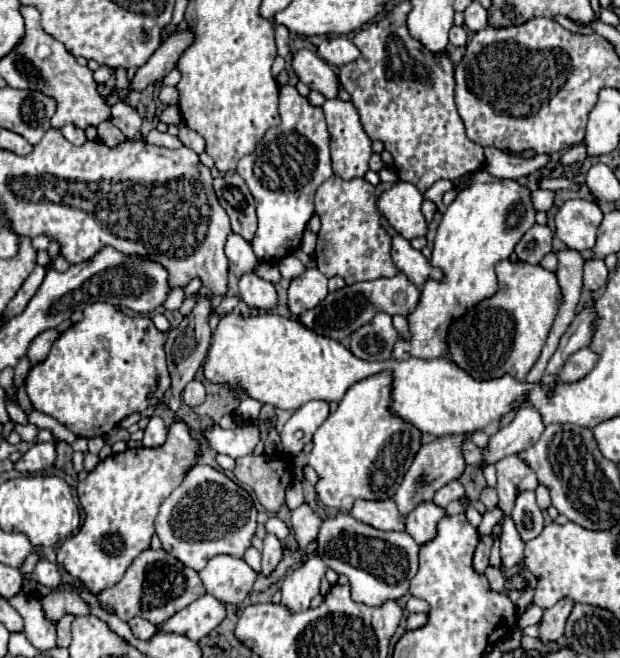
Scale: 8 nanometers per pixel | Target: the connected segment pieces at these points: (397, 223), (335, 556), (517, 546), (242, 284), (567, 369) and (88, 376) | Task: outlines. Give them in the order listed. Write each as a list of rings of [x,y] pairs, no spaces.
[[[397,181],[391,189],[383,191],[377,199],[377,209],[389,225],[405,239],[415,239],[427,233],[427,223],[421,213],[423,195],[413,183]]]
[[[339,513],[323,521],[317,535],[319,557],[329,569],[345,575],[351,585],[351,597],[357,603],[381,605],[389,599],[399,599],[407,593],[411,577],[417,573],[419,545],[407,531],[379,531],[371,525],[355,521],[349,513]]]
[[[507,515],[501,523],[503,535],[501,535],[501,561],[505,567],[513,567],[521,563],[523,559],[523,539],[517,535],[517,529],[513,527],[511,515]]]
[[[255,271],[241,275],[239,279],[239,293],[247,307],[257,309],[271,309],[277,305],[277,293],[273,283],[261,279]]]
[[[583,347],[581,351],[569,355],[569,359],[565,361],[565,365],[559,373],[559,381],[563,381],[563,383],[579,381],[595,367],[595,363],[597,363],[597,355],[593,351],[589,351],[587,347]]]
[[[91,303],[83,309],[83,319],[59,335],[47,359],[29,371],[25,379],[27,395],[37,411],[55,417],[77,437],[103,437],[121,419],[163,401],[163,395],[171,385],[165,357],[167,335],[169,333],[159,331],[149,317],[129,317],[109,303]]]

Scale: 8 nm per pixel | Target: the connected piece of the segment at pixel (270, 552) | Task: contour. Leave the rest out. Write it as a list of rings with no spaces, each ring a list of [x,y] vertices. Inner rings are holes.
[[[267,533],[267,537],[265,537],[265,547],[263,547],[263,561],[261,561],[261,565],[263,565],[261,571],[263,571],[265,575],[275,569],[275,565],[277,565],[279,559],[281,559],[281,553],[283,553],[283,545],[281,545],[281,541],[277,539],[277,535]]]

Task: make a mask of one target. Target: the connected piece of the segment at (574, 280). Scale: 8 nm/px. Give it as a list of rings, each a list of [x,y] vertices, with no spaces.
[[[561,249],[561,251],[557,251],[557,259],[559,259],[557,279],[559,279],[559,285],[563,289],[565,299],[563,299],[559,315],[557,315],[557,319],[553,323],[553,329],[551,329],[551,333],[547,337],[547,343],[543,347],[543,353],[541,353],[539,361],[533,365],[533,369],[525,377],[529,383],[535,383],[535,381],[539,381],[543,377],[545,367],[547,367],[549,359],[553,357],[561,335],[567,331],[569,323],[575,317],[575,307],[577,307],[579,297],[581,297],[581,271],[583,271],[581,253],[573,251],[573,249]]]

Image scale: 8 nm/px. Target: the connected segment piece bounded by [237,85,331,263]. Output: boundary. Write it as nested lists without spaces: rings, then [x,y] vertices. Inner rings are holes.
[[[283,85],[279,91],[279,113],[281,123],[271,127],[255,151],[237,165],[237,173],[245,179],[257,207],[259,227],[251,241],[257,263],[277,263],[299,249],[303,229],[313,217],[315,191],[331,177],[329,131],[321,107],[311,105],[295,87]]]

